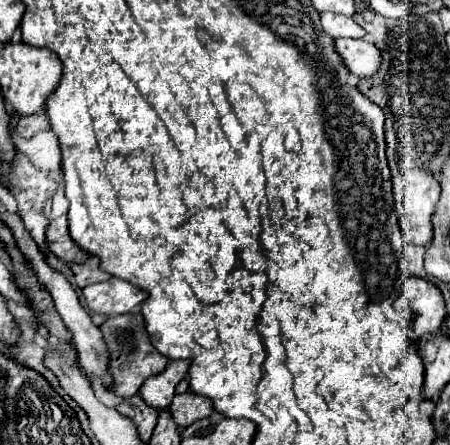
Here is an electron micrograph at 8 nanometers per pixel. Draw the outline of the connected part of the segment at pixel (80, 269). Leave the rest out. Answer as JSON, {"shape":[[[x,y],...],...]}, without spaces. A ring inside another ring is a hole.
{"shape":[[[91,256],[87,262],[71,264],[71,270],[75,274],[75,282],[79,288],[85,288],[87,284],[95,284],[95,282],[103,282],[103,280],[111,278],[111,274],[107,274],[105,270],[99,268],[99,258],[95,258],[95,256]]]}

